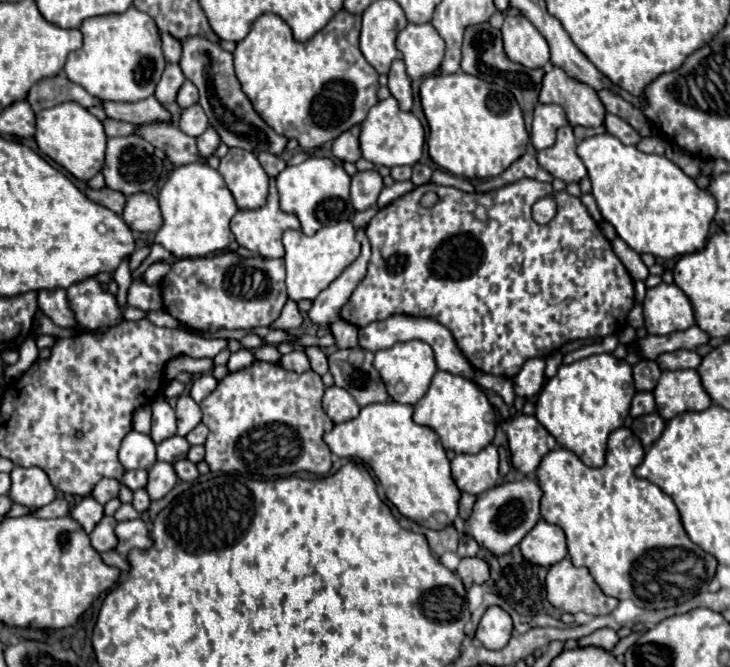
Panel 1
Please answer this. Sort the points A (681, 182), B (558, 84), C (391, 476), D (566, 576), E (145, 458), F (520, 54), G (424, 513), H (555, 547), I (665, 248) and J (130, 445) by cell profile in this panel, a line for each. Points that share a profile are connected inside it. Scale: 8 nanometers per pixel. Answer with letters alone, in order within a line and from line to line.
A I
B
C G
D
E J
F
H

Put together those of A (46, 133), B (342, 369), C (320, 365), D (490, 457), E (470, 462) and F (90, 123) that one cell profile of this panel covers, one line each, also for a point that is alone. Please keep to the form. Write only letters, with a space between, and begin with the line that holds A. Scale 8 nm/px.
A F
B
C
D E

